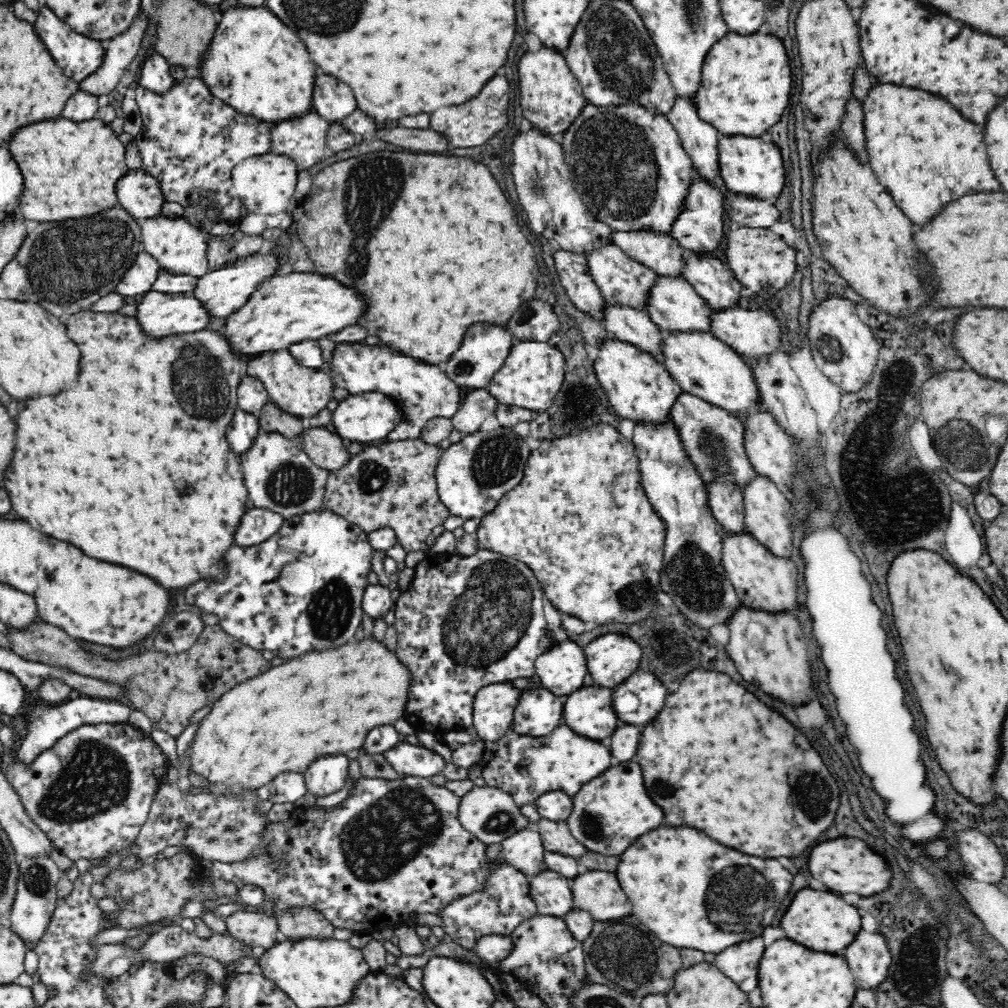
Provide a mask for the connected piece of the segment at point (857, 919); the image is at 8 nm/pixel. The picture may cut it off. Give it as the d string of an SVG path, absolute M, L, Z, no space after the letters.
M808 888L808 890L802 890L794 898L792 906L788 908L788 914L784 914L784 918L782 918L782 928L786 930L786 934L790 938L798 940L800 944L804 944L812 950L846 956L844 950L852 942L856 942L856 936L862 930L862 916L856 906L846 904L840 896Z

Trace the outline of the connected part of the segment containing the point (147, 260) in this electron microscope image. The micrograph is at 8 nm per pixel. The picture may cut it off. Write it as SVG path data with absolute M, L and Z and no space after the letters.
M138 252L130 268L120 276L112 293L124 298L127 296L139 298L145 292L152 290L160 269L158 262L150 254Z

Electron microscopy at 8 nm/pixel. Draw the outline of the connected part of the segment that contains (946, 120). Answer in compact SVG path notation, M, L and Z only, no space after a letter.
M876 82L861 103L867 162L912 222L926 222L942 204L968 190L1000 190L984 150L984 126L964 118L946 98L910 86Z

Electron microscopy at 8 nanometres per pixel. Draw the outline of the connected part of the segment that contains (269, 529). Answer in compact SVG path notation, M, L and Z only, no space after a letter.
M253 507L242 517L238 532L237 544L242 546L257 545L274 536L284 526L284 516L278 512Z

